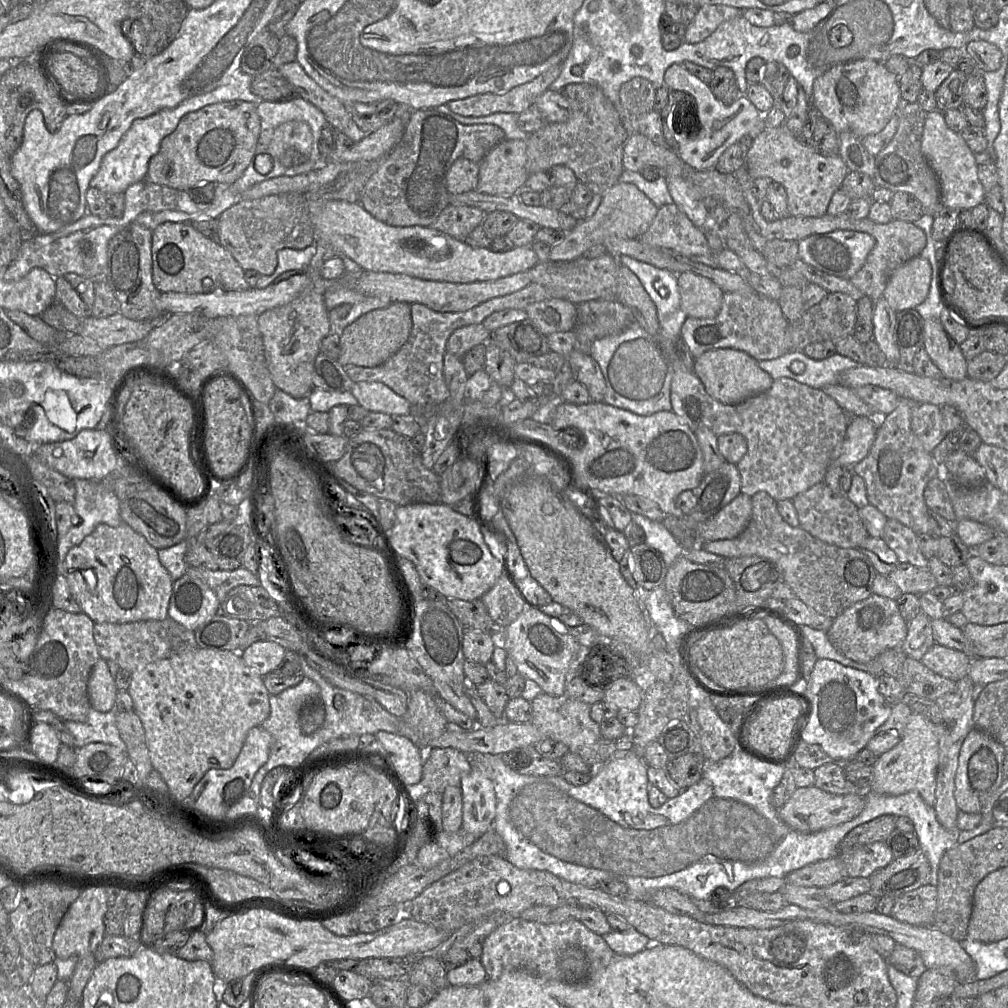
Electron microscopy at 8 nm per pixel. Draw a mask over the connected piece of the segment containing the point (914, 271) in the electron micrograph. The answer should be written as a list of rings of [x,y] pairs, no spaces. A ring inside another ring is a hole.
[[[912,258],[891,273],[882,297],[895,312],[915,309],[928,296],[931,275],[927,259]]]

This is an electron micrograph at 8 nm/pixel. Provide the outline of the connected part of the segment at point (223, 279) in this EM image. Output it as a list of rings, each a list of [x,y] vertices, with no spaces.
[[[165,222],[152,232],[152,280],[161,292],[209,293],[216,289],[243,291],[250,288],[244,271],[218,241],[197,231],[190,222]]]

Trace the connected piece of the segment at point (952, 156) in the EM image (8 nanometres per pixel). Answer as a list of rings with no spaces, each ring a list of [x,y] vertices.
[[[937,109],[927,113],[921,151],[939,179],[943,206],[957,210],[971,210],[985,202],[986,191],[978,178],[975,154],[960,133],[954,132],[948,127],[943,112]]]

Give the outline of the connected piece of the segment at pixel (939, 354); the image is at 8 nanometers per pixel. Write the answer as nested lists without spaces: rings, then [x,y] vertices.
[[[924,320],[923,348],[944,378],[963,380],[968,376],[967,360],[960,346],[946,333],[940,320]]]

